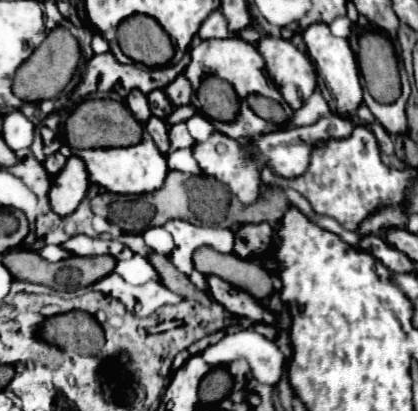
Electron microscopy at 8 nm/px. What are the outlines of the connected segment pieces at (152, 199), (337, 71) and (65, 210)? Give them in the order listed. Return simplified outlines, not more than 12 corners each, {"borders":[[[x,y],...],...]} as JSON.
{"borders":[[[169,171],[161,189],[143,195],[156,207],[150,227],[173,219],[199,223],[189,209],[189,175]],[[313,23],[303,31],[307,55],[329,87],[337,111],[363,101],[349,39]],[[71,155],[49,191],[51,209],[71,215],[89,189],[87,167]]]}

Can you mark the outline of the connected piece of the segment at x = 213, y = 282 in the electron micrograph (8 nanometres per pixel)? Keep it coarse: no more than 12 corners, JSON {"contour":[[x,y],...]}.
{"contour":[[207,277],[211,297],[229,313],[253,321],[275,323],[249,293],[227,285],[221,277]]}

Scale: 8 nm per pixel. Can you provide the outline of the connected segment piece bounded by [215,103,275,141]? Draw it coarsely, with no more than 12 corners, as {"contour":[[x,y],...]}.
{"contour":[[247,103],[233,121],[215,121],[233,139],[271,133],[275,123],[257,117]]}

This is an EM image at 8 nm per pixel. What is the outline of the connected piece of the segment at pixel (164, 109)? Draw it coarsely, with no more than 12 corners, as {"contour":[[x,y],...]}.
{"contour":[[161,89],[147,95],[151,113],[165,119],[173,105]]}

